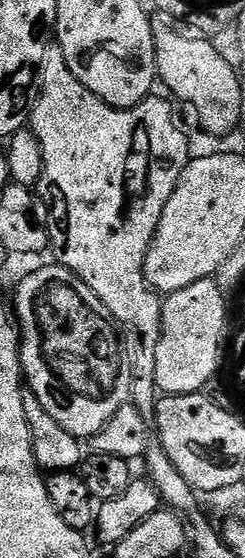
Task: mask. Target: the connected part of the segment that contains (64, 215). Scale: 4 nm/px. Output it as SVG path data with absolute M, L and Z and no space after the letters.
M52 45L46 50L46 56L40 68L40 90L37 99L34 100L34 110L30 112L29 122L29 126L36 133L40 145L44 149L46 168L42 174L40 195L43 200L50 199L50 204L48 204L50 222L48 226L50 228L52 251L58 254L57 262L61 266L67 267L67 269L79 275L84 281L84 285L88 285L88 289L92 289L96 293L96 297L100 297L100 301L104 301L104 305L110 310L111 319L125 328L128 332L129 342L130 339L134 342L134 347L138 352L135 355L133 352L132 355L132 377L134 380L132 381L130 398L136 407L140 409L140 413L144 413L144 417L148 420L155 418L160 398L160 392L156 386L156 349L160 345L160 337L162 336L162 305L164 299L153 287L150 287L145 279L145 258L148 257L149 246L152 245L157 226L160 225L160 217L164 212L164 207L167 205L168 199L172 197L173 190L176 189L177 182L180 181L181 173L192 158L190 143L186 140L185 133L178 128L178 123L174 120L173 109L164 100L154 98L147 97L135 107L109 107L103 99L92 94L76 78L72 73L72 69L68 69L68 65L62 56L61 47Z

